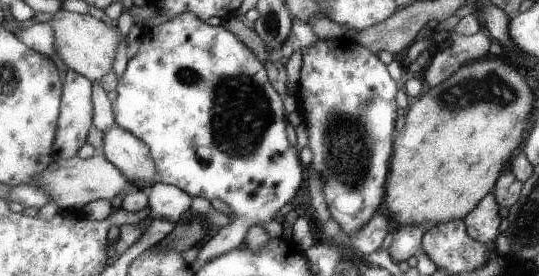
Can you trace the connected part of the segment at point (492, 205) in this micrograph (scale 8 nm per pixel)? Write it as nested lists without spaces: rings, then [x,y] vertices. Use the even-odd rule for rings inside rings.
[[[493,191],[488,194],[481,204],[463,219],[468,234],[477,241],[494,242],[500,234],[500,208],[496,204]]]

